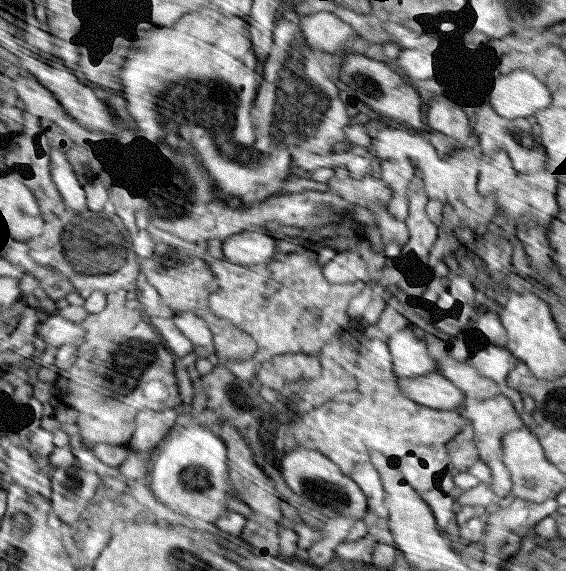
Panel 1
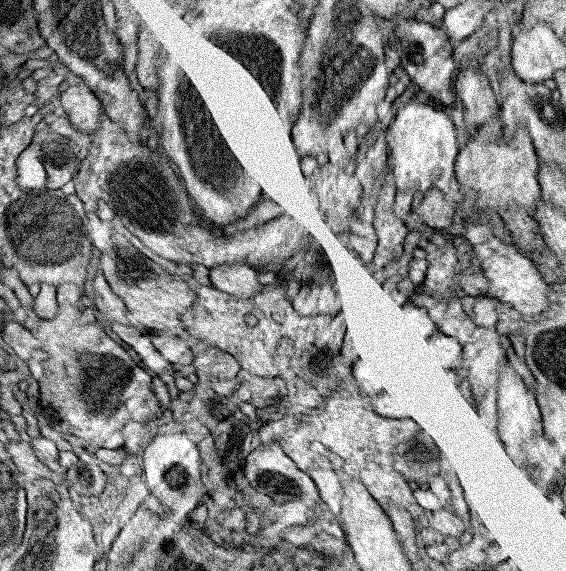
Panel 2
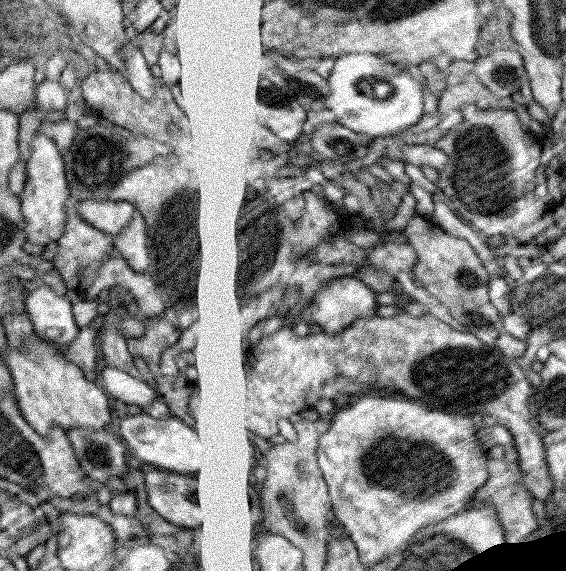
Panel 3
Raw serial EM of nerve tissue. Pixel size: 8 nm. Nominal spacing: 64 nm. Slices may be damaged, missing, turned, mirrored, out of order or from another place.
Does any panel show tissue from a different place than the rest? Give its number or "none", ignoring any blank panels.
none

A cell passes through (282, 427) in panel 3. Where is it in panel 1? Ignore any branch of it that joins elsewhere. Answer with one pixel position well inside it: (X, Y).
(362, 166)

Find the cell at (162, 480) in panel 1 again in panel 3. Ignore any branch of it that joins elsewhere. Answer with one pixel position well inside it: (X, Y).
(367, 116)

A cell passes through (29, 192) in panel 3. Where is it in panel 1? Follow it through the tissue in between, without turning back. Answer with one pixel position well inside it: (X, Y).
(539, 481)

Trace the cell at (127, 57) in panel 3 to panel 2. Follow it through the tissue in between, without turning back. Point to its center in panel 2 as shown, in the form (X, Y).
(325, 477)

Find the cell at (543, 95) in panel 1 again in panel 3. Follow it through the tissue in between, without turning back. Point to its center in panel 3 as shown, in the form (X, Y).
(84, 543)

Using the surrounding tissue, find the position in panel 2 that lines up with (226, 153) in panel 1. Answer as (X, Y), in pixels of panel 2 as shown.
(202, 175)

